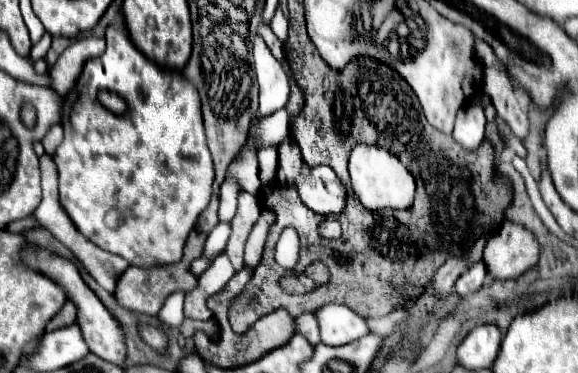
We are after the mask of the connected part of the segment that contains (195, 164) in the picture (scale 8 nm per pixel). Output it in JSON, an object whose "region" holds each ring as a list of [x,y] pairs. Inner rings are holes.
{"region":[[[114,20],[108,28],[106,28],[106,52],[98,58],[92,58],[86,62],[78,84],[68,92],[68,96],[64,98],[64,106],[62,106],[62,126],[64,126],[64,140],[58,146],[58,152],[54,154],[56,166],[58,166],[59,175],[59,195],[62,206],[77,228],[82,230],[82,234],[92,240],[94,244],[100,248],[114,252],[114,254],[122,254],[130,264],[134,266],[152,266],[152,264],[170,264],[170,262],[178,262],[182,258],[182,248],[184,242],[190,234],[190,230],[194,228],[198,216],[202,214],[202,210],[208,206],[210,196],[212,196],[212,156],[210,150],[206,146],[206,136],[204,136],[204,126],[202,126],[202,114],[200,114],[200,96],[196,92],[196,88],[182,78],[182,74],[178,72],[170,72],[170,70],[162,70],[158,68],[154,62],[146,60],[146,56],[142,56],[130,42],[124,22],[122,20]],[[100,90],[108,90],[118,94],[120,98],[124,98],[124,102],[128,104],[128,110],[124,114],[112,114],[110,110],[106,110],[100,102],[98,102],[98,92]]]}

